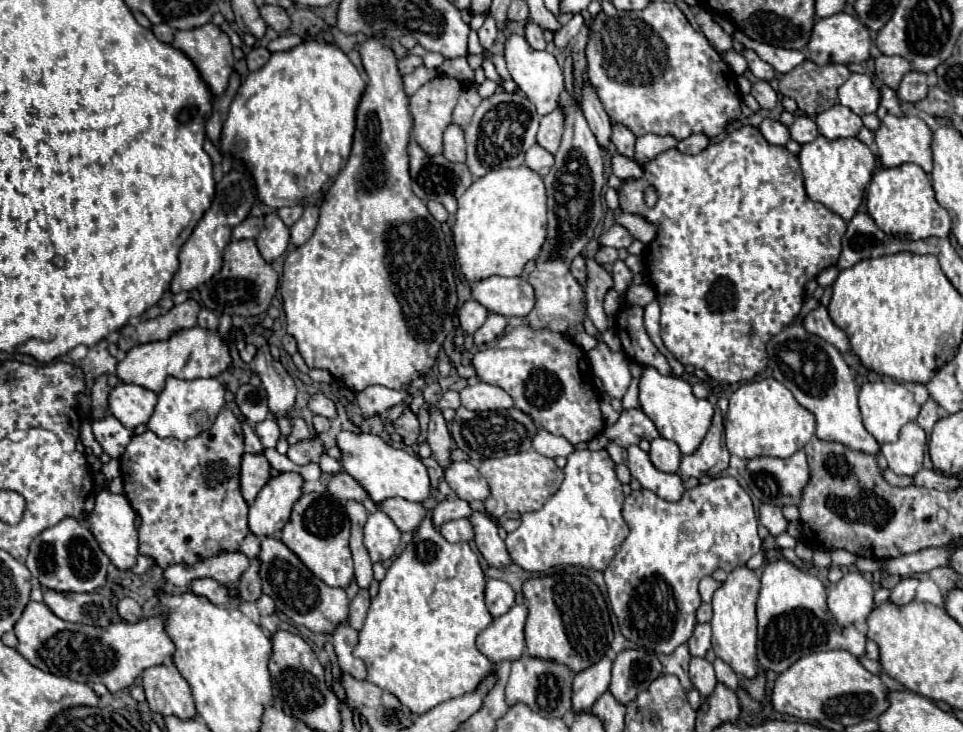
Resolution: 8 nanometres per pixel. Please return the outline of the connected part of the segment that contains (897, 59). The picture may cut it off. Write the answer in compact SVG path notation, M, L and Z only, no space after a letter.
M877 56L875 58L875 70L877 76L891 88L897 90L901 78L911 70L911 64L903 56Z

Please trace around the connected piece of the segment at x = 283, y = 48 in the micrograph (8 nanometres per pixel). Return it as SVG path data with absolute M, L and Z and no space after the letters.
M285 34L285 36L281 36L281 38L273 40L273 42L269 42L267 50L269 50L271 54L275 54L275 52L287 52L287 50L299 46L301 42L303 42L303 40L301 40L299 36L295 36L295 34Z

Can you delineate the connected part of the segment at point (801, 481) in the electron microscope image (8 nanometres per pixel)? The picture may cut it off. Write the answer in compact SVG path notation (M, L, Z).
M805 450L795 452L791 458L753 458L745 468L745 482L749 492L763 504L773 506L799 506L805 484L809 482L809 464Z

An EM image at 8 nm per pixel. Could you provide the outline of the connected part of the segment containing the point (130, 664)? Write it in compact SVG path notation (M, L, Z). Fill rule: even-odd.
M29 602L23 616L15 624L15 636L19 638L17 650L43 672L55 676L67 676L83 684L103 684L109 692L129 688L145 668L167 664L173 658L175 644L165 632L165 614L157 614L135 624L117 622L107 628L71 624L57 618L45 604Z

